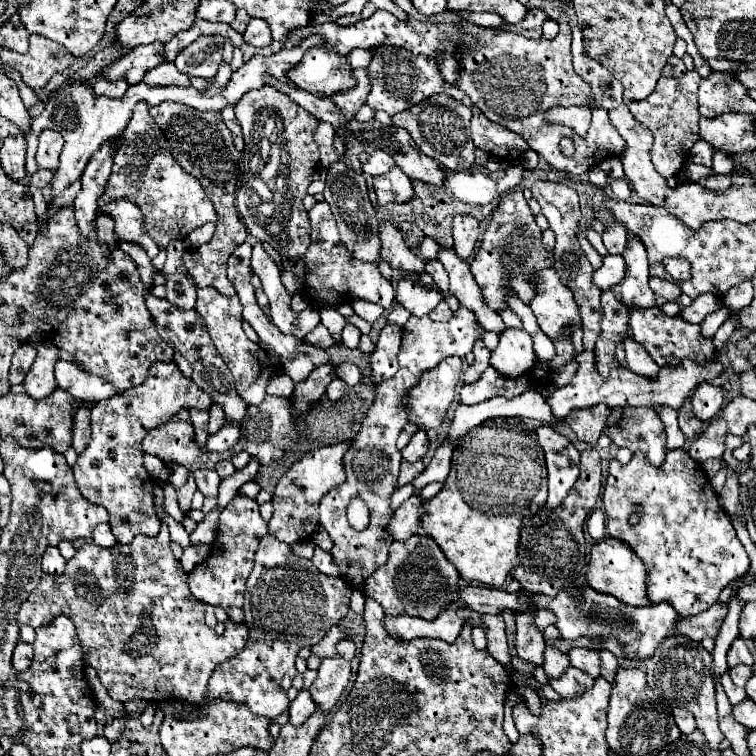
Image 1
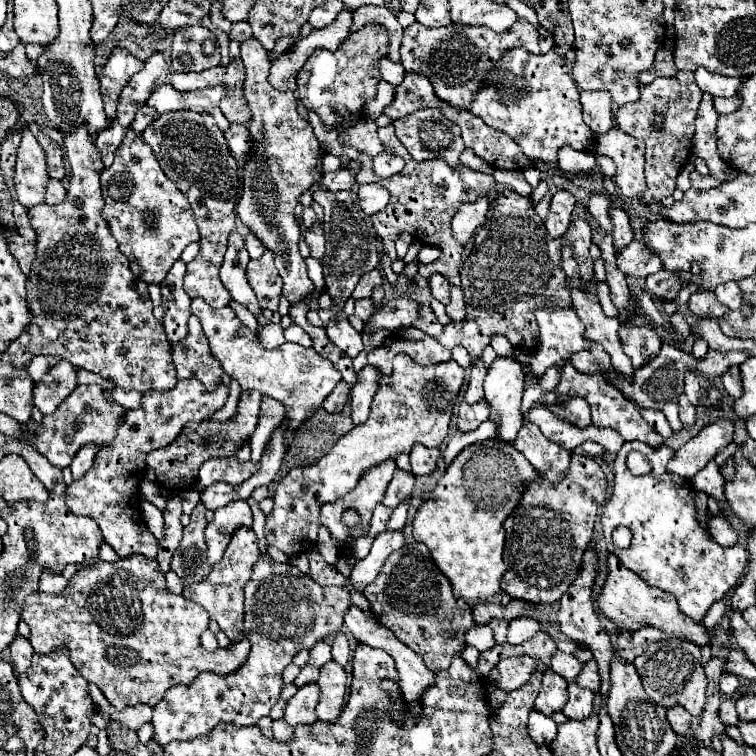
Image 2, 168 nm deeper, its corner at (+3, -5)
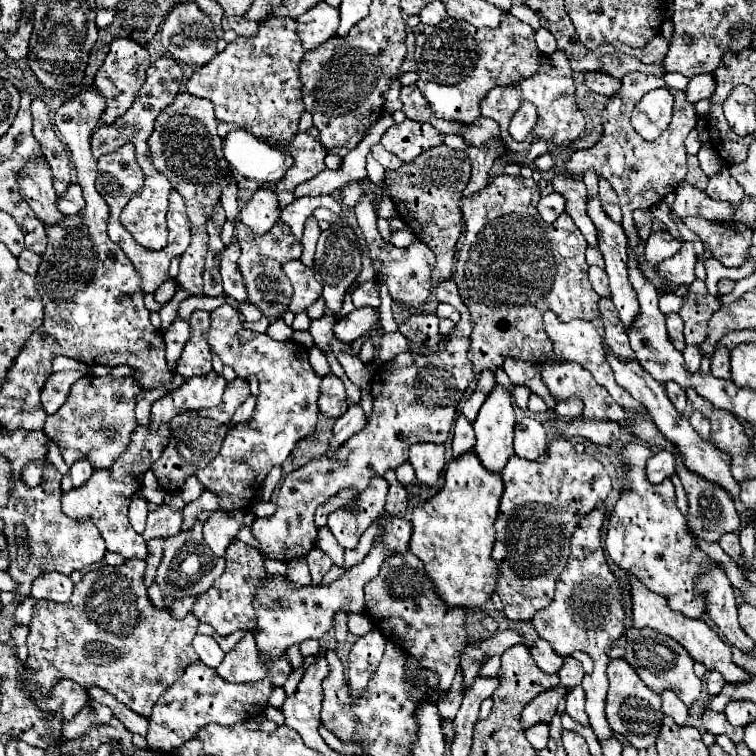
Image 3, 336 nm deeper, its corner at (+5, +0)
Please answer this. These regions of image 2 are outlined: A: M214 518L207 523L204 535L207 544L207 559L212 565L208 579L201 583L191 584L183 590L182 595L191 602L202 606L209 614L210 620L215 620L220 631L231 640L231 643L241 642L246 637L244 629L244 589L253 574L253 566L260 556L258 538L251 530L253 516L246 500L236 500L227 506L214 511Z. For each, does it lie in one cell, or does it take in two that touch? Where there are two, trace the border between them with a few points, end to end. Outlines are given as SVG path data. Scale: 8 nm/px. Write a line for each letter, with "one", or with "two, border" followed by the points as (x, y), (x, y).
A: two, border (250, 529), (247, 527), (237, 529), (232, 534), (222, 554), (222, 558), (212, 565)

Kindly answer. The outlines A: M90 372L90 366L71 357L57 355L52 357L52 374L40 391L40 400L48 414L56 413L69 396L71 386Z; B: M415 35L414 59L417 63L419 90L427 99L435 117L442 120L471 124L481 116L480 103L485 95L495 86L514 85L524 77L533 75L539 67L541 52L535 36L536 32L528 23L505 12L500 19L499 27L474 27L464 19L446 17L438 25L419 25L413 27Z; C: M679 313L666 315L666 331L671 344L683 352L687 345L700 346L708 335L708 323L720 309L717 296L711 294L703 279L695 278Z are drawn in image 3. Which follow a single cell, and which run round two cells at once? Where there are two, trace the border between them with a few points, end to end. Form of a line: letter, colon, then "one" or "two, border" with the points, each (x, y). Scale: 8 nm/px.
A: two, border (52, 372), (78, 369), (83, 374)
B: one
C: two, border (678, 313), (683, 321), (683, 336), (687, 344)

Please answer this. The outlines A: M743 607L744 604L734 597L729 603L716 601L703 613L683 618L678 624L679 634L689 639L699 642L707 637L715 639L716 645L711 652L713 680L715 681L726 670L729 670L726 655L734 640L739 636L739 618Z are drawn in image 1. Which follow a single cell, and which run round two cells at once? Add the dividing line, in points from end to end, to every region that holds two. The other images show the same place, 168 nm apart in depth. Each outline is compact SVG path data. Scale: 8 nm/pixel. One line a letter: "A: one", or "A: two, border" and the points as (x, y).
A: two, border (729, 603), (723, 621), (715, 638)

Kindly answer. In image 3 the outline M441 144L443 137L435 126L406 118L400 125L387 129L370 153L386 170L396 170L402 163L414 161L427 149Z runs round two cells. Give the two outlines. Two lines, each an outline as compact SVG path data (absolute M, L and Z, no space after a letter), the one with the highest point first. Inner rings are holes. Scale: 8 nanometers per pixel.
M406 118L400 125L393 124L387 129L382 135L380 144L407 163L414 161L427 149L443 144L443 137L430 123Z
M375 144L374 147L370 148L370 153L373 154L372 157L376 159L386 170L396 170L401 167L403 161L397 158L395 153L392 151L387 151L381 144Z

